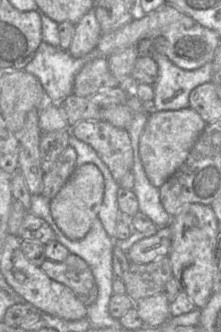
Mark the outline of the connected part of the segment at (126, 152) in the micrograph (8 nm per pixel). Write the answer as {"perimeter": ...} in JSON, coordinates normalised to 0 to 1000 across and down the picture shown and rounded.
{"perimeter":[[[443,358],[362,364],[321,386],[321,410],[407,437],[452,470],[520,545],[593,521],[606,452],[575,389]]]}

